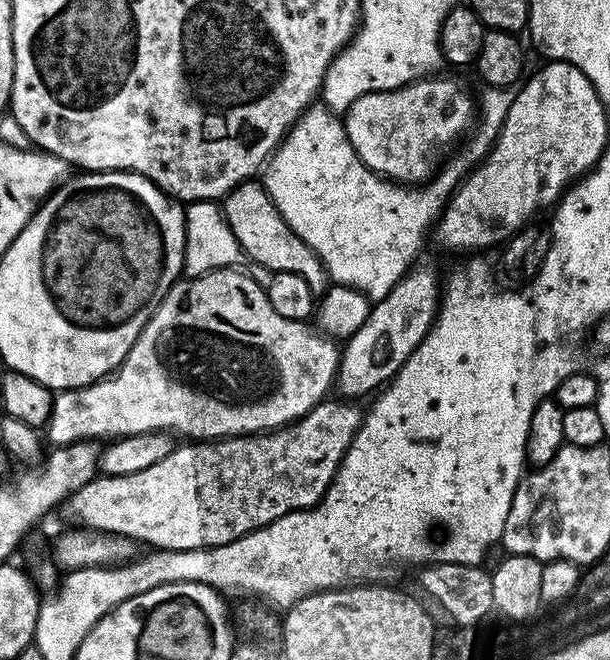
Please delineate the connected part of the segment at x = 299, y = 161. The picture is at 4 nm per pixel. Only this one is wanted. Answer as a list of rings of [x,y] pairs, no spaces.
[[[485,87],[483,91],[478,96],[478,119],[470,135],[463,141],[464,149],[452,161],[449,159],[431,180],[419,186],[401,184],[371,172],[358,158],[354,146],[350,146],[344,135],[343,123],[337,117],[335,120],[320,102],[313,103],[296,119],[282,143],[268,157],[262,172],[262,183],[274,206],[278,206],[278,214],[282,214],[290,230],[294,230],[294,234],[298,234],[298,238],[302,238],[302,242],[314,250],[335,283],[350,286],[368,297],[369,301],[375,302],[386,298],[396,283],[408,275],[414,264],[412,259],[420,252],[420,236],[427,232],[429,235],[430,229],[440,218],[442,206],[447,204],[469,171],[491,152],[500,128],[506,122],[513,93],[506,88]]]

